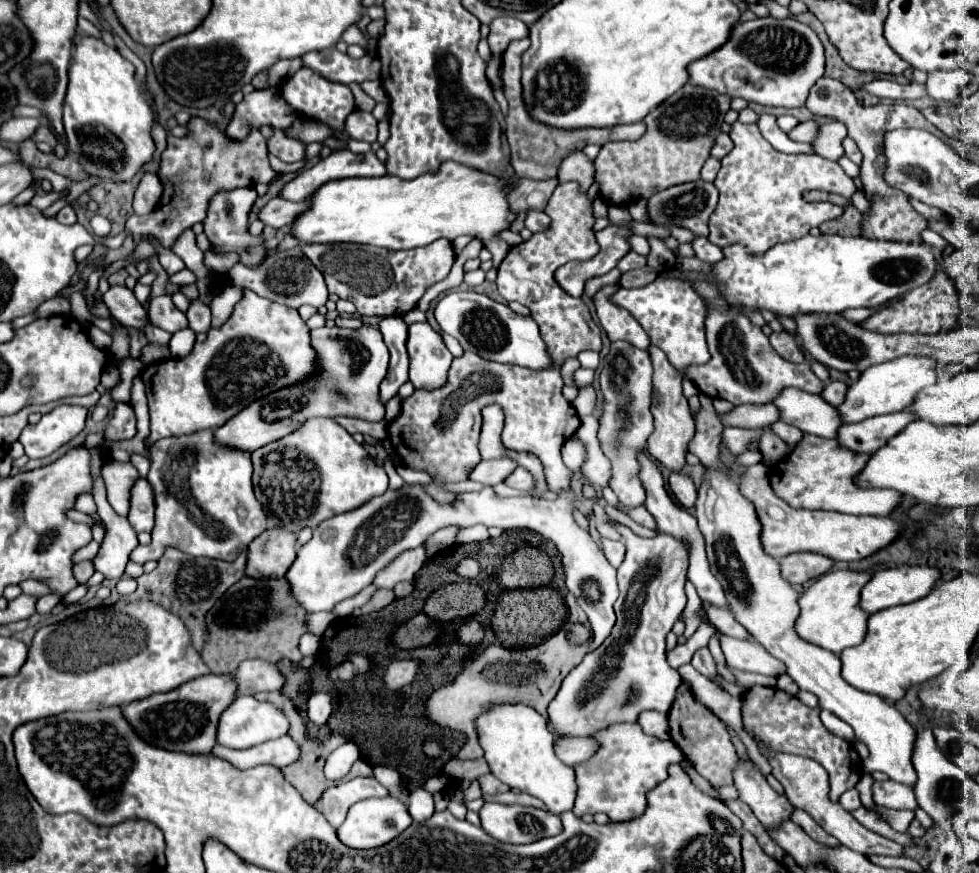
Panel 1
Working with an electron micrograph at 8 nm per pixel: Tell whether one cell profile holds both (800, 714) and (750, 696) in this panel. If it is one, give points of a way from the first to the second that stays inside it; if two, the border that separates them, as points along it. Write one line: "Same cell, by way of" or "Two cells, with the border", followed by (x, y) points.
Same cell, by way of (781, 718)

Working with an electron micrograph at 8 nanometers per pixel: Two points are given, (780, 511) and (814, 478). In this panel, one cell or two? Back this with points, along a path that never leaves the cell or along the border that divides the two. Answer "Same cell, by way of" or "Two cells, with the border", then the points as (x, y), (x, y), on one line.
Two cells, with the border (770, 469), (769, 481), (775, 493), (797, 509), (829, 510), (849, 515), (884, 517)

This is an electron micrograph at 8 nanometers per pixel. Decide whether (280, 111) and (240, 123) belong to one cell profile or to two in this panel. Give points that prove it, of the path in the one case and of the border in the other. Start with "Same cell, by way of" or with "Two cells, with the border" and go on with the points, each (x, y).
Same cell, by way of (274, 106)

